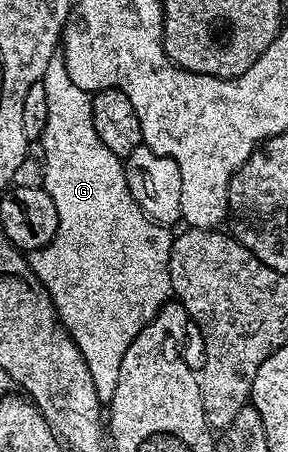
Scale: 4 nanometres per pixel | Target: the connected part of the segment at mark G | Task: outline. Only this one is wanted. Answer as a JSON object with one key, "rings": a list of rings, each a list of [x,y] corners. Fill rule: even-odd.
{"rings":[[[55,54],[51,57],[51,61],[47,61],[47,73],[43,73],[40,82],[43,85],[43,90],[47,93],[47,125],[39,140],[41,149],[45,154],[44,189],[51,197],[51,201],[55,201],[55,213],[59,217],[59,225],[52,241],[42,247],[41,250],[34,251],[28,256],[29,267],[35,273],[35,277],[39,277],[39,281],[47,289],[47,293],[57,310],[57,317],[61,320],[65,330],[77,342],[77,348],[81,350],[87,369],[91,373],[91,381],[95,381],[97,396],[103,401],[108,401],[115,393],[120,361],[123,359],[124,353],[127,352],[127,347],[131,345],[131,341],[134,341],[135,337],[139,336],[140,331],[156,317],[161,307],[168,303],[173,295],[168,259],[175,235],[168,226],[155,223],[152,219],[149,219],[147,213],[143,213],[143,209],[139,209],[135,197],[131,197],[131,189],[127,189],[127,177],[125,176],[122,156],[111,153],[111,149],[107,149],[107,145],[103,145],[103,141],[99,141],[99,133],[95,133],[95,125],[93,124],[93,95],[88,91],[79,89],[79,85],[75,85],[75,81],[71,81],[71,77],[65,68],[64,54]]]}

